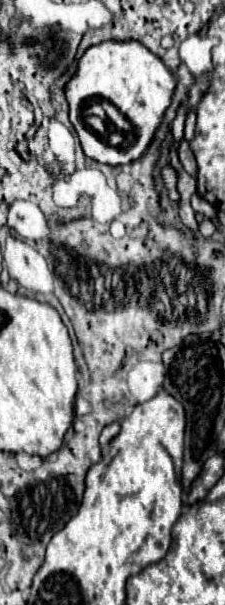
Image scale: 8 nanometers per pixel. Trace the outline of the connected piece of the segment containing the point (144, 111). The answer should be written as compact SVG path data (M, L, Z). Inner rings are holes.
M105 40L89 46L77 62L77 72L65 84L65 98L69 102L69 118L75 126L85 156L103 164L129 164L145 152L161 116L171 104L175 78L171 70L137 40ZM95 104L113 104L125 120L133 126L131 132L109 132L105 110L95 110Z

